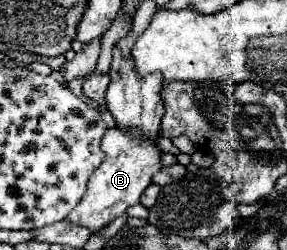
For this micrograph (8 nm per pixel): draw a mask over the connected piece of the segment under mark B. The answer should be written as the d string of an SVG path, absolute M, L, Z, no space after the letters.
M112 127L104 133L102 149L106 157L88 181L88 193L82 197L80 205L76 205L76 209L72 209L72 213L66 217L66 221L88 227L92 233L106 227L112 219L124 215L130 205L136 205L140 201L140 195L152 183L154 173L162 169L164 155L156 141L134 137L128 129L122 127Z

